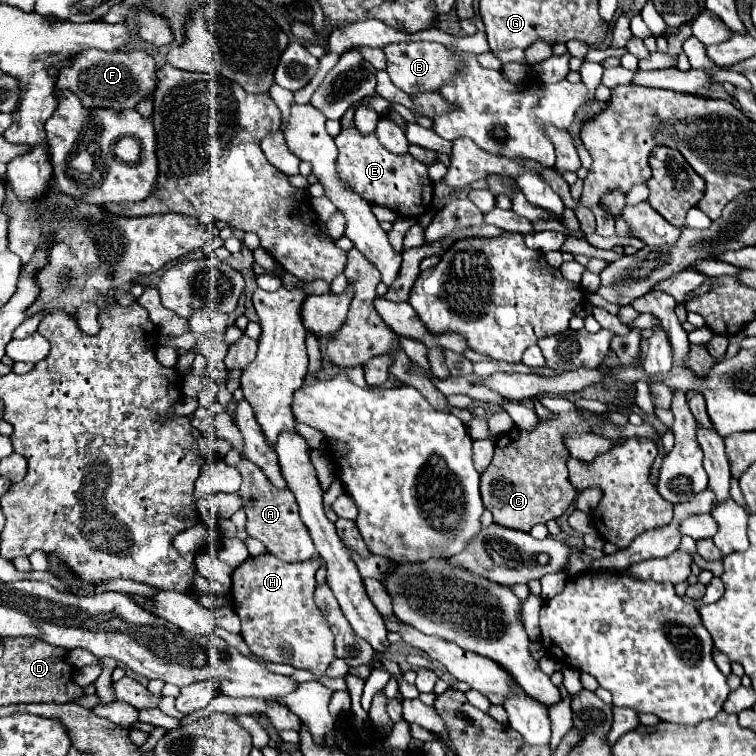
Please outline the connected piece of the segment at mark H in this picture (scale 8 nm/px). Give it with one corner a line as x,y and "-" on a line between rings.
269,553
249,557
233,571
231,587
235,613
239,609
241,635
249,651
267,663
285,663
295,669
307,669
317,679
325,675
325,669
335,659
333,633
313,603
315,573
319,567
321,557
317,553
309,561
293,565
287,565

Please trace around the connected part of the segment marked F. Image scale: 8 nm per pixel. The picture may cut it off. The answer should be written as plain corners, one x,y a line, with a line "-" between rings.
85,49
77,53
71,65
63,67
57,77
57,91
75,93
85,109
111,107
115,111
135,109
139,101
151,99
157,87
157,67
151,55
145,51
99,51

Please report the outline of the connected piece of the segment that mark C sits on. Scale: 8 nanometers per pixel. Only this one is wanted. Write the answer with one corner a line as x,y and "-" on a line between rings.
557,413
551,421
541,419
533,433
513,429
497,439
495,457
481,475
483,505
491,511
497,525
531,531
533,525
557,519
567,511
577,495
575,487
569,483
565,467
569,451
563,445
563,435
571,431
593,433
577,413

